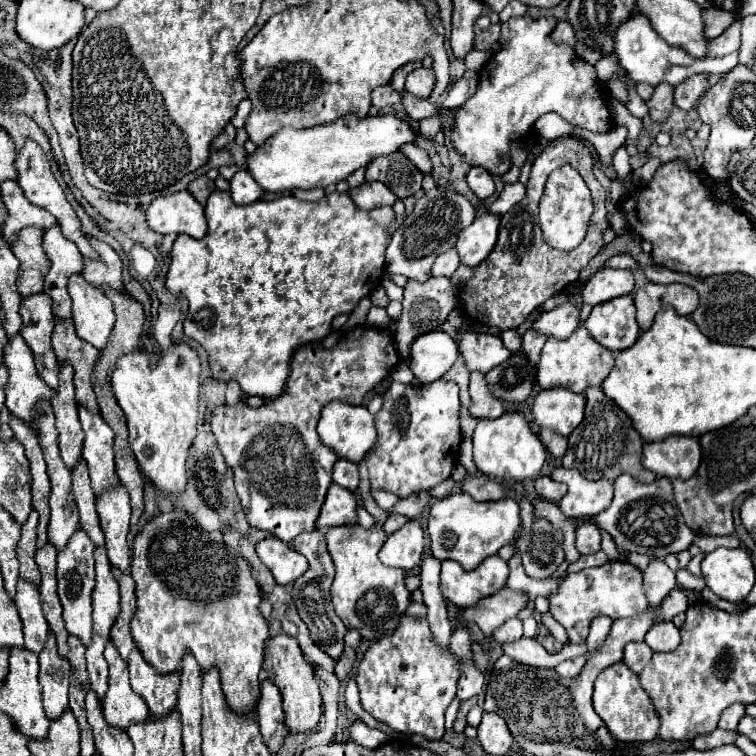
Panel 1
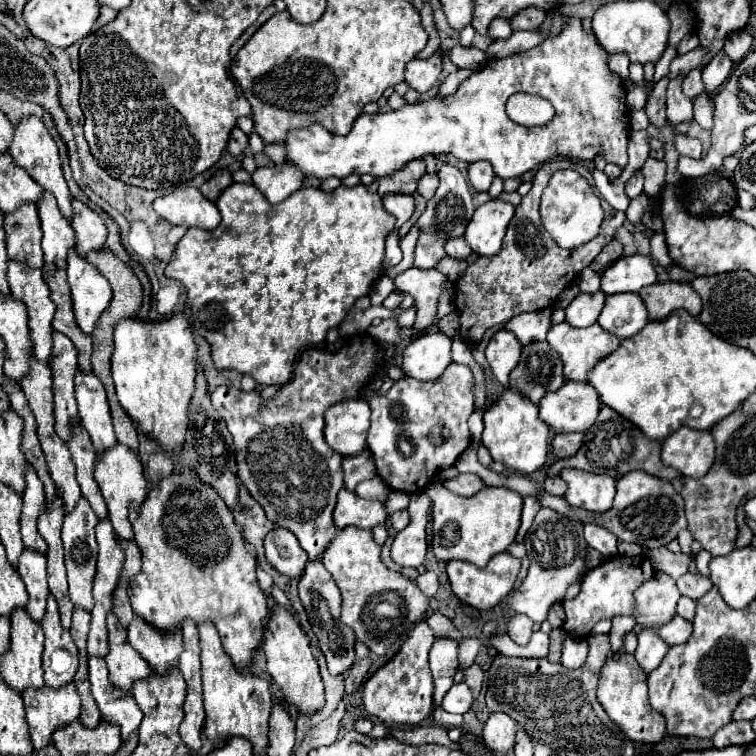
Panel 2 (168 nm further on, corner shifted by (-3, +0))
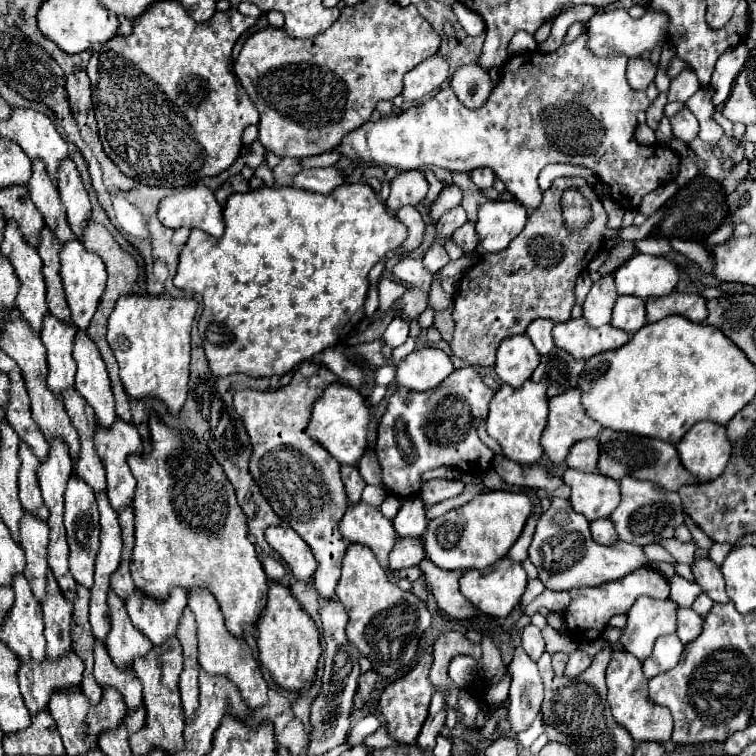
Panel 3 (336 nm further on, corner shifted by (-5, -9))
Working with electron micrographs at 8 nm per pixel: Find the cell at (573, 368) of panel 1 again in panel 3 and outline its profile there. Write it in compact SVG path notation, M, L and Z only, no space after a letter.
M577 317L555 325L553 339L557 347L569 351L575 359L589 359L597 353L623 347L629 341L629 333L613 325L591 329L585 317Z

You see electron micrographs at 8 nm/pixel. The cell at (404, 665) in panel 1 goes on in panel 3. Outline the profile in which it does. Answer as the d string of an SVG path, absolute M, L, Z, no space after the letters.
M425 649L421 661L399 681L395 681L393 685L389 685L383 693L381 693L381 701L379 701L379 711L385 715L385 725L387 725L387 733L391 739L395 739L401 745L415 745L417 735L427 719L427 709L429 709L429 701L433 695L433 685L429 681L429 669L433 663L433 653L431 649Z

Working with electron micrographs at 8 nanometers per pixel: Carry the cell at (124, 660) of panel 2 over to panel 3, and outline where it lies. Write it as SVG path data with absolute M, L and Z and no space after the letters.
M109 589L107 601L111 615L111 631L107 635L105 645L115 665L125 669L133 663L135 657L145 655L153 647L153 643L129 621L129 615L125 613L125 601L117 597L113 589Z

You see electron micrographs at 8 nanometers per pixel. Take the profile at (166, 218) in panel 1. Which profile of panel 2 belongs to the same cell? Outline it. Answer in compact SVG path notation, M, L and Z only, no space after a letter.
M179 188L167 196L161 196L153 202L155 212L167 220L171 226L185 226L185 228L201 228L201 230L215 230L221 222L215 202L207 200L197 188Z

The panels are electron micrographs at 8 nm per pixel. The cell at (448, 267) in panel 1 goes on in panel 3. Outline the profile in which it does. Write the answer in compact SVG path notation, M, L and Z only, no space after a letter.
M467 221L461 229L457 229L457 233L453 233L455 243L465 251L471 253L477 247L477 231L475 231L475 223Z

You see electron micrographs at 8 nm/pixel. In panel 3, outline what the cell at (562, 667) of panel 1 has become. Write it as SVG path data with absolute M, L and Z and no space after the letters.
M577 649L573 655L569 655L567 667L565 667L565 675L567 675L567 677L577 677L579 673L583 673L583 671L591 665L591 661L593 661L593 659L591 659L585 651Z

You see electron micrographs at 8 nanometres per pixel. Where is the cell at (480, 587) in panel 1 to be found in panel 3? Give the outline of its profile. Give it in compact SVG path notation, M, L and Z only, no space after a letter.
M507 557L499 559L491 565L491 571L465 571L461 577L461 593L485 615L491 617L507 617L515 605L521 601L521 595L527 587L527 573L521 563L511 561Z

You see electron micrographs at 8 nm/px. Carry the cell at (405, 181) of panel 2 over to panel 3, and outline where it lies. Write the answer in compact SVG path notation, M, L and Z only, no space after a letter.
M421 171L401 173L391 181L391 195L387 199L387 209L395 213L405 205L419 205L427 195L427 181Z

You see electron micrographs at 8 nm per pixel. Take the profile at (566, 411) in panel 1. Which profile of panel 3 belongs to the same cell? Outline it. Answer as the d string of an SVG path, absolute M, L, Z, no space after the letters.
M569 389L549 399L549 417L541 435L545 455L561 465L569 449L583 439L591 439L601 431L601 425L591 421L581 405L581 391Z

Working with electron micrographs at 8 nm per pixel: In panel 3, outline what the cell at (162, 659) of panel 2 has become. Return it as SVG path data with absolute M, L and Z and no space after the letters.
M173 587L165 601L153 601L153 597L145 597L145 593L133 589L125 605L133 625L143 631L153 645L163 645L167 637L177 633L181 611L187 605L187 591Z

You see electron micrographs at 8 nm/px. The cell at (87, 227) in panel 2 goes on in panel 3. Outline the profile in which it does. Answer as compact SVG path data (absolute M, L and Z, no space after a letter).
M65 157L59 165L59 193L61 201L67 207L67 219L77 237L81 237L81 229L87 225L91 217L89 193L83 187L77 165L71 157Z

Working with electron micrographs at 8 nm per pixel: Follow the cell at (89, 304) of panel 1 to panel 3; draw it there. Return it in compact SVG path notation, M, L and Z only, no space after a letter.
M79 239L67 241L61 247L61 279L63 279L63 287L65 287L65 295L67 295L67 305L71 309L71 321L79 329L87 329L93 313L97 311L101 293L105 291L107 271L105 271L103 259L97 253L87 253L85 245Z

